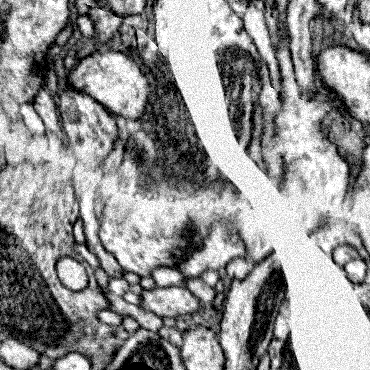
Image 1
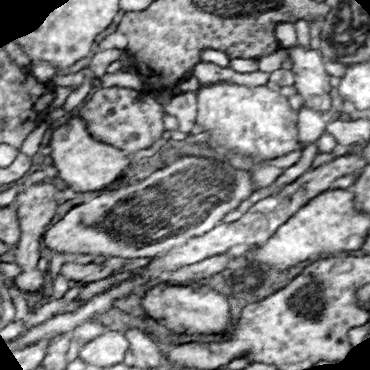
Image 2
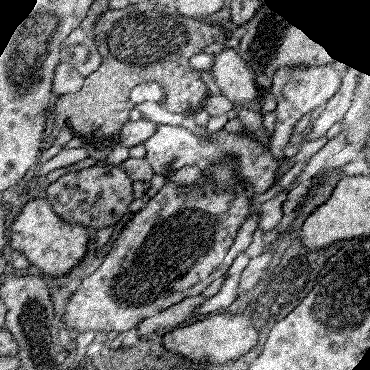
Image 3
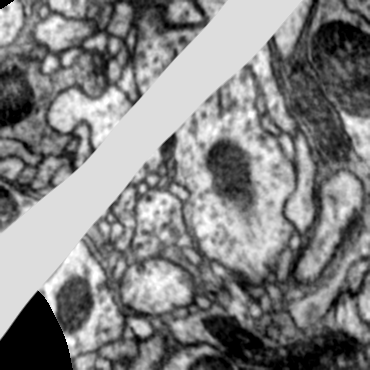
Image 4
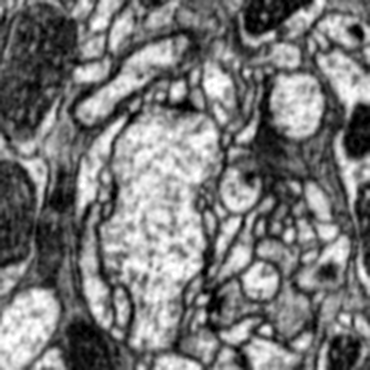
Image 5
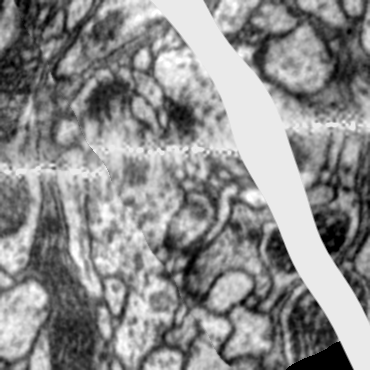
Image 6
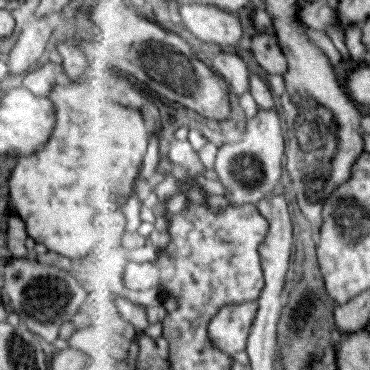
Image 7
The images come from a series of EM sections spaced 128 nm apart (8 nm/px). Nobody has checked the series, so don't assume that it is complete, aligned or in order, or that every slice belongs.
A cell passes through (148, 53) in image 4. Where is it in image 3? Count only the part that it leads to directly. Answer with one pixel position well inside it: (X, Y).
(166, 251)

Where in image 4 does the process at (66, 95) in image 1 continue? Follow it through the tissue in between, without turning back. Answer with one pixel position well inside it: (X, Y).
(159, 223)

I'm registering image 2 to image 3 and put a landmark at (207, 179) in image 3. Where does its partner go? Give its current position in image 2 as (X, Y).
(247, 137)

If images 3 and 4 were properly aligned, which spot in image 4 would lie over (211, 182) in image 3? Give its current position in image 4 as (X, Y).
(197, 119)

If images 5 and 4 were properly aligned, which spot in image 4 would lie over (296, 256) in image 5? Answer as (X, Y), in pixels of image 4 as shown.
(49, 144)

